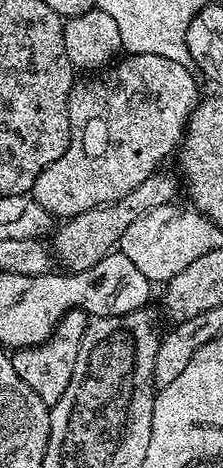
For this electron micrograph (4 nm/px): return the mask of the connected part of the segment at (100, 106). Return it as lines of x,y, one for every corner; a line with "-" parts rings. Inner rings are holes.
140,53
124,56
90,75
80,76
69,91
69,147
57,163
51,163
37,175
30,195
55,219
66,219
129,195
133,187
145,183
162,166
159,164
179,149
187,121
201,98
194,76
187,65
173,59

